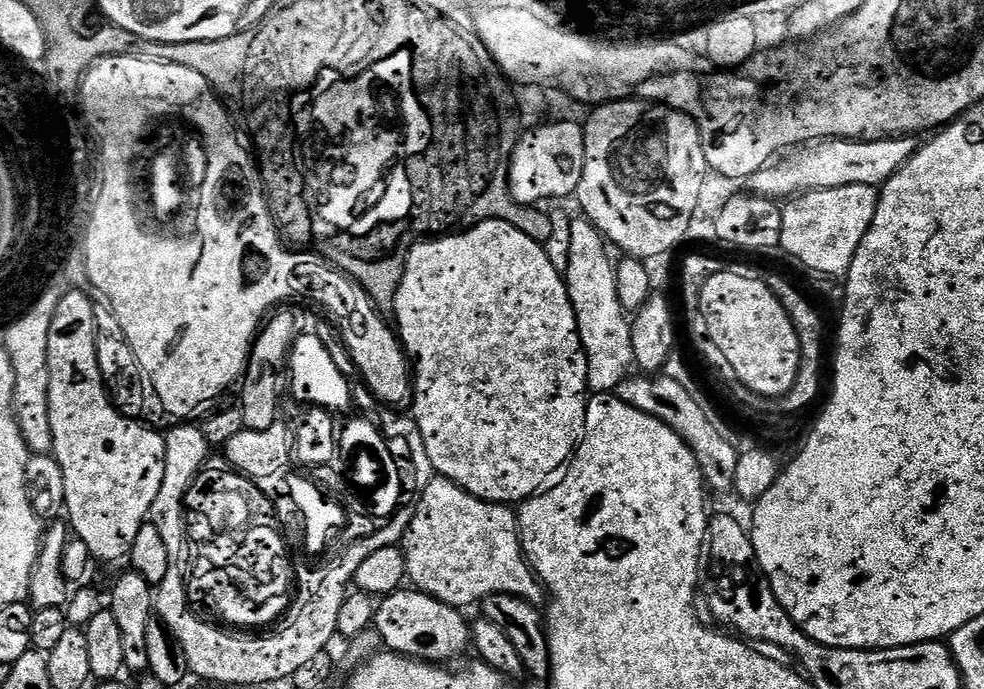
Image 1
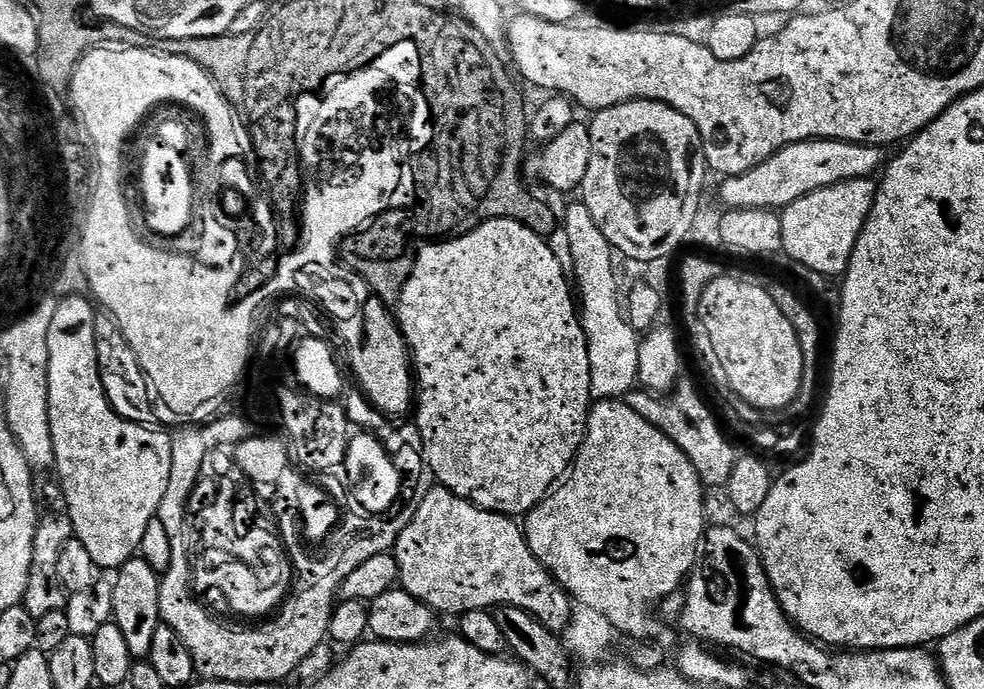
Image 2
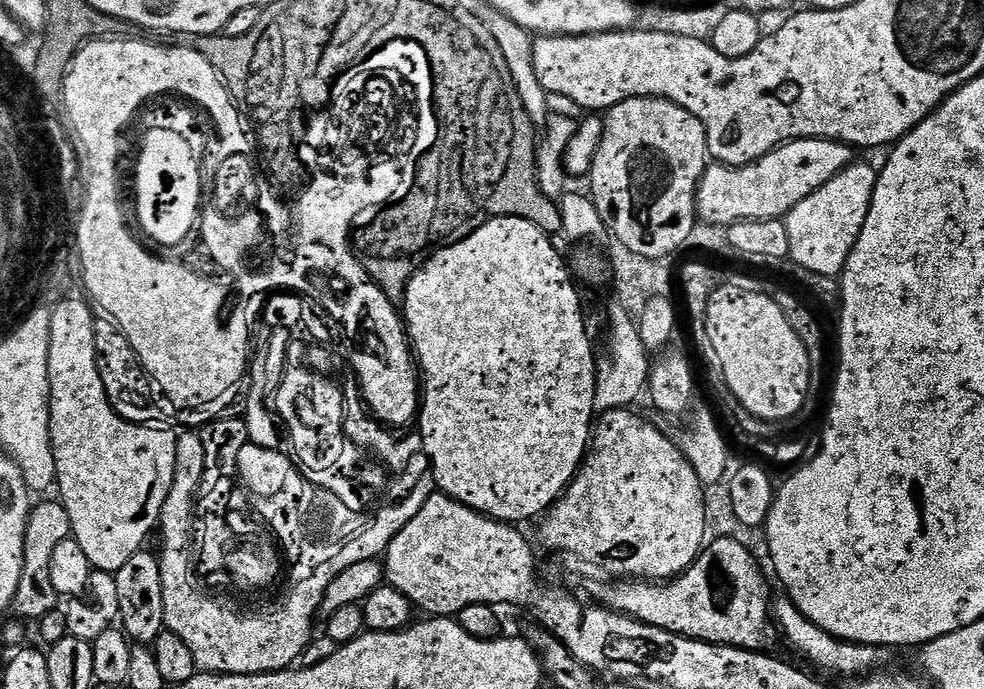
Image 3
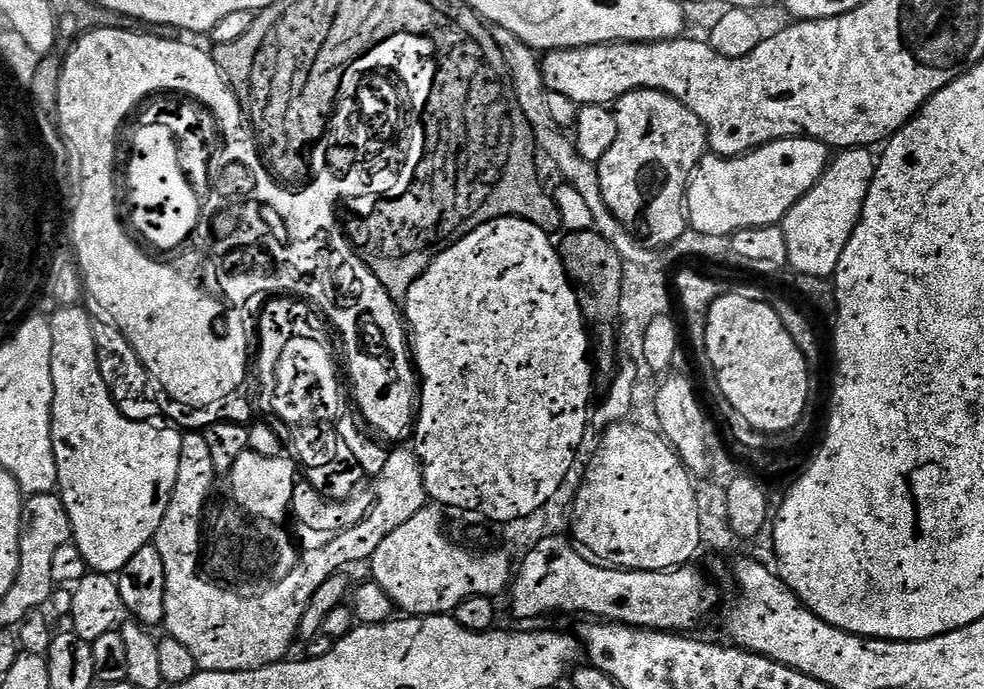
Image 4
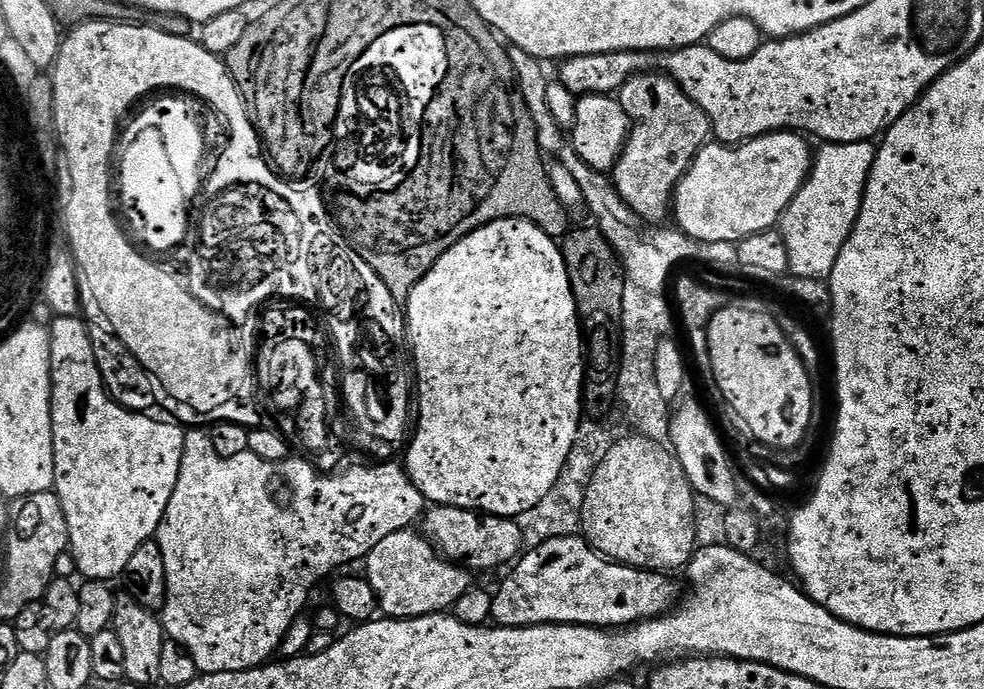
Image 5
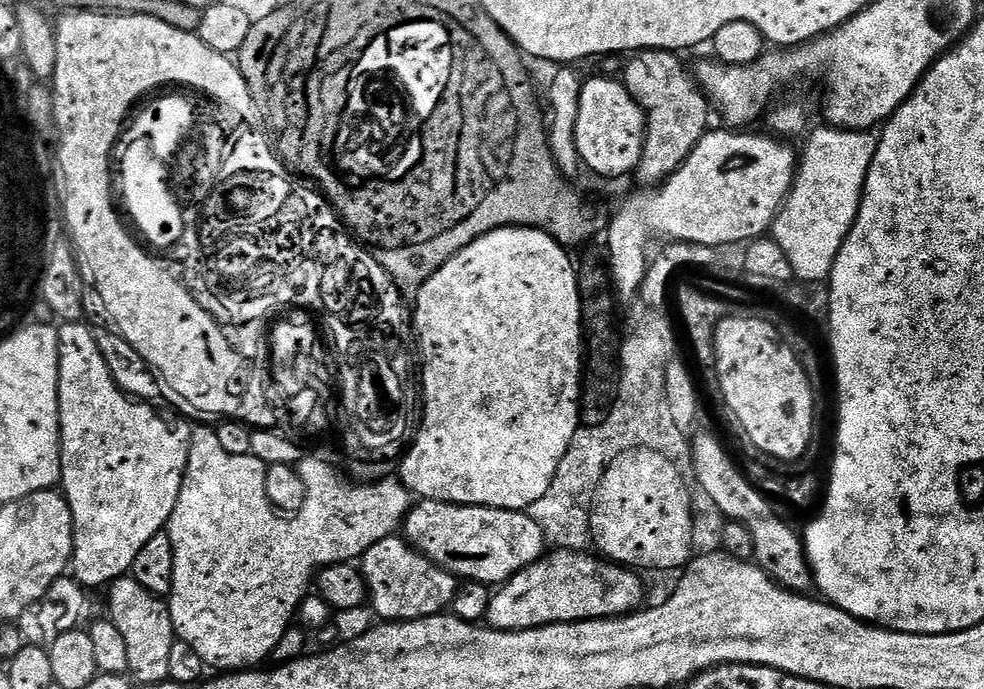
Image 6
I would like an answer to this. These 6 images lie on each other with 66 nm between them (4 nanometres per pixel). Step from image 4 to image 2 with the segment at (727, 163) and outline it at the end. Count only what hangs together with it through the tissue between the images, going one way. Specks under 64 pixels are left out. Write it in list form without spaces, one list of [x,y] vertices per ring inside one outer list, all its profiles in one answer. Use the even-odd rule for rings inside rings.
[[[803,140],[778,150],[769,160],[754,166],[754,170],[746,174],[727,177],[720,188],[719,203],[728,210],[734,208],[783,210],[798,202],[798,198],[814,194],[826,186],[834,186],[847,180],[875,177],[886,160],[886,156],[880,152],[883,151],[871,144],[851,144],[845,140]]]

